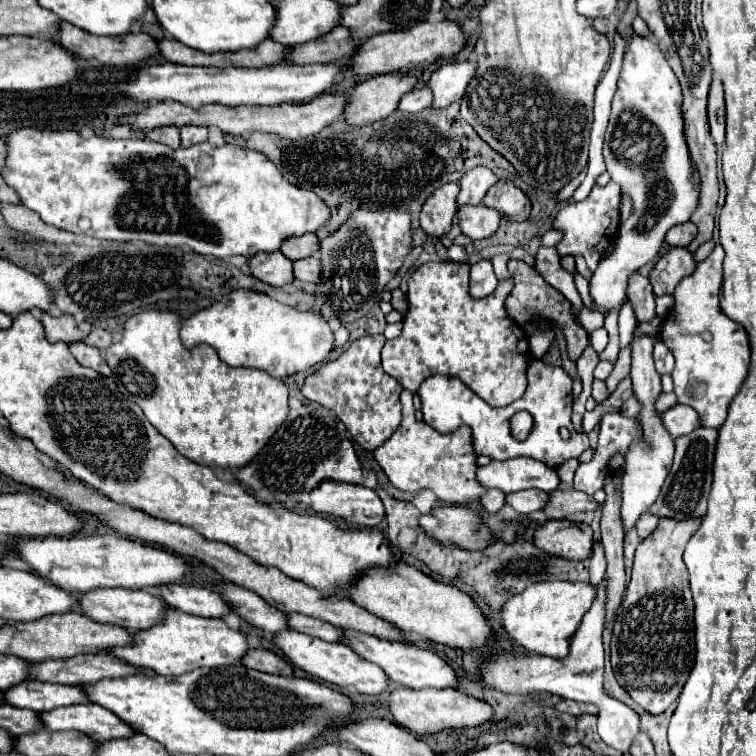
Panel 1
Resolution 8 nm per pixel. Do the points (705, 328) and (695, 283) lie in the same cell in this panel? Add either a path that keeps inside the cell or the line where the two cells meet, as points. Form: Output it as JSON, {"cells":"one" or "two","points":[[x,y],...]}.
{"cells":"one","points":[[699,307]]}

